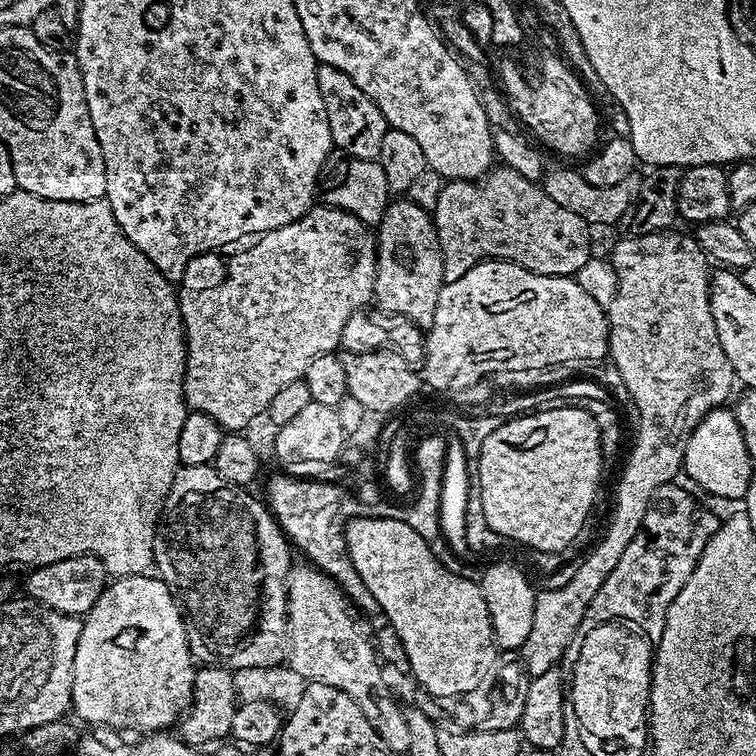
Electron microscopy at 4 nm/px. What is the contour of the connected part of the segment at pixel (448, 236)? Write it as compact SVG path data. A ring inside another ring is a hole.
M496 166L493 167L487 176L479 180L449 180L443 186L445 188L441 190L440 197L436 200L436 208L434 207L434 219L436 222L436 233L440 239L442 274L446 284L458 282L458 278L462 278L462 274L466 274L466 270L470 270L484 260L508 260L512 264L520 264L534 274L575 277L576 272L582 270L582 266L586 266L586 262L591 260L594 255L592 244L588 241L589 225L585 224L582 218L578 218L578 214L574 214L574 210L570 210L566 206L558 206L558 202L554 202L554 198L550 198L550 194L546 194L543 187L537 181L522 178L522 174L518 174L513 168Z

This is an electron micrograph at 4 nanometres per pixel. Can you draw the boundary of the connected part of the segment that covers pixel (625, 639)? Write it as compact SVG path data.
M613 622L608 623L607 627L601 627L598 624L592 624L589 632L583 633L584 641L580 644L580 649L576 652L576 661L572 664L572 680L570 676L570 712L576 715L575 723L578 728L592 728L592 732L596 732L596 736L624 736L624 740L628 740L628 736L632 736L632 740L636 740L636 724L640 724L640 712L650 712L650 701L652 698L652 670L654 667L654 657L648 653L648 648L644 648L644 640L640 640L640 636L636 636L636 632L632 632L632 628L620 628L620 624Z

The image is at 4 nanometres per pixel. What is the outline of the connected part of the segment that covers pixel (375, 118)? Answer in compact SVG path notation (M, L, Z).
M320 64L316 69L318 74L318 90L322 94L322 102L326 106L326 118L330 122L330 134L333 145L345 152L345 157L353 160L374 160L382 150L382 138L388 133L388 123L378 110L378 106L338 66Z

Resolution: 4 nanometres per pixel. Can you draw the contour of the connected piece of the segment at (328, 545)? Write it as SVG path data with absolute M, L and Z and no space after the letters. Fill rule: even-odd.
M276 474L269 480L266 492L268 494L266 503L276 523L291 545L310 559L307 561L329 577L334 575L336 568L340 568L342 558L348 564L353 564L353 560L347 553L343 529L340 526L334 526L338 512L343 510L348 498L342 487L330 482L314 480L300 482L296 478Z

